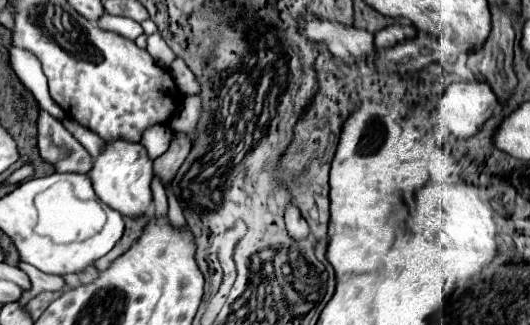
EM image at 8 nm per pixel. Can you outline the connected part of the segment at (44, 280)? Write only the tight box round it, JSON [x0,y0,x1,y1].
[19,262,65,294]

